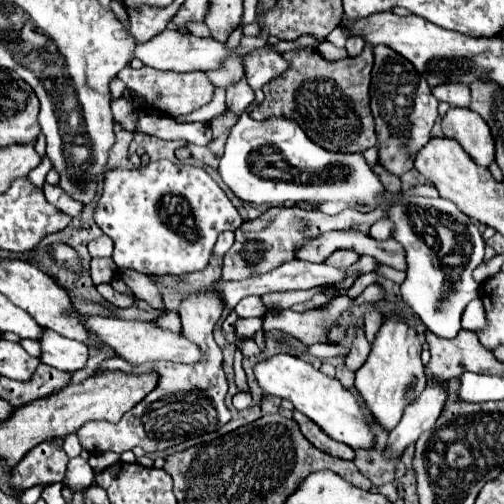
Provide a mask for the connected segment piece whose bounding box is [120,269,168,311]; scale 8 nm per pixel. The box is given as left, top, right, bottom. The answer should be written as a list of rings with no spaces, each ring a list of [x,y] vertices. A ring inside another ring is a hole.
[[[120,269],[122,273],[122,279],[124,283],[132,289],[132,293],[136,295],[136,299],[142,299],[146,301],[152,309],[158,309],[158,311],[168,311],[166,305],[164,305],[164,299],[158,291],[158,287],[154,287],[154,283],[148,281],[148,277],[142,277],[142,273],[136,273],[132,269]]]

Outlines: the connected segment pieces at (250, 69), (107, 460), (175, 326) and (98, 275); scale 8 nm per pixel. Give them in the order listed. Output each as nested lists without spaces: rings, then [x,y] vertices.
[[[270,45],[242,55],[242,65],[244,73],[248,75],[248,85],[254,91],[262,89],[270,79],[276,79],[278,75],[282,75],[282,71],[290,69],[290,63],[282,59],[282,53],[274,51]]]
[[[111,451],[92,454],[89,458],[90,466],[96,471],[104,470],[118,461],[120,461],[120,455]]]
[[[168,311],[168,313],[160,315],[160,317],[156,317],[152,323],[156,327],[162,327],[162,329],[168,329],[168,331],[174,331],[174,333],[180,333],[180,329],[182,329],[182,319],[174,311]]]
[[[93,258],[90,262],[91,278],[94,285],[109,283],[116,275],[118,268],[112,258]]]

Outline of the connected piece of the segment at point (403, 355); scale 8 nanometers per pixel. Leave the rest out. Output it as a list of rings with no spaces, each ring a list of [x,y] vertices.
[[[386,319],[372,343],[372,351],[366,363],[356,371],[356,389],[370,409],[374,423],[386,431],[392,431],[406,405],[410,405],[426,389],[426,373],[420,361],[422,345],[418,341],[416,329],[410,329],[404,321]]]

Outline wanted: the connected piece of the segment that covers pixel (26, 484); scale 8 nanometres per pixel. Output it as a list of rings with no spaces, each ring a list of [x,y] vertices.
[[[50,441],[36,445],[14,469],[10,483],[16,489],[30,489],[40,483],[58,483],[66,475],[68,455]]]

